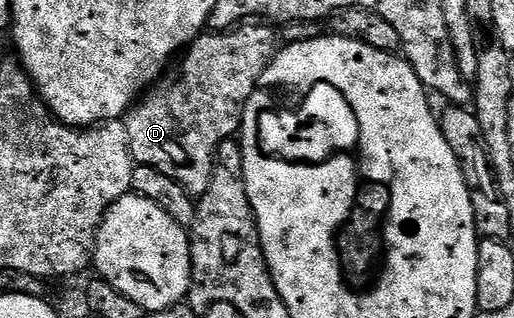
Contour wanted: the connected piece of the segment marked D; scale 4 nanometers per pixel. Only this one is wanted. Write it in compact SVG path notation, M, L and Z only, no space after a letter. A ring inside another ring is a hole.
M245 22L227 32L210 31L202 34L184 49L180 57L181 65L162 75L148 89L144 99L130 108L124 117L129 149L138 165L151 166L167 174L167 178L175 178L175 182L179 182L179 186L186 188L194 198L205 193L213 177L213 163L217 160L221 143L238 135L249 99L253 97L253 92L260 85L261 76L278 51L277 36L269 28L272 27L265 22Z

